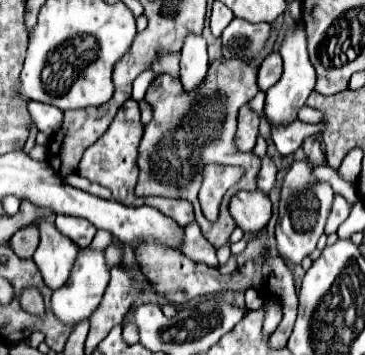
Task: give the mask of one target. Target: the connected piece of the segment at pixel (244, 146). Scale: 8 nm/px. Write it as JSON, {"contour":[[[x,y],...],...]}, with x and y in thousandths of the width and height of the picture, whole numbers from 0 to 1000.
{"contour":[[[666,299],[655,310],[649,332],[649,377],[644,377],[644,411],[660,428],[688,428],[699,417],[699,389],[710,377],[710,327],[682,310],[682,299]]]}

